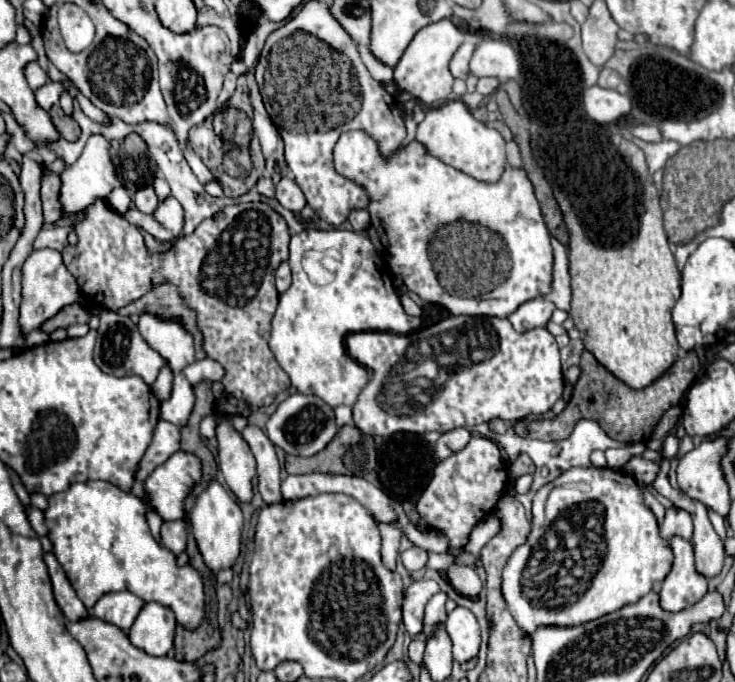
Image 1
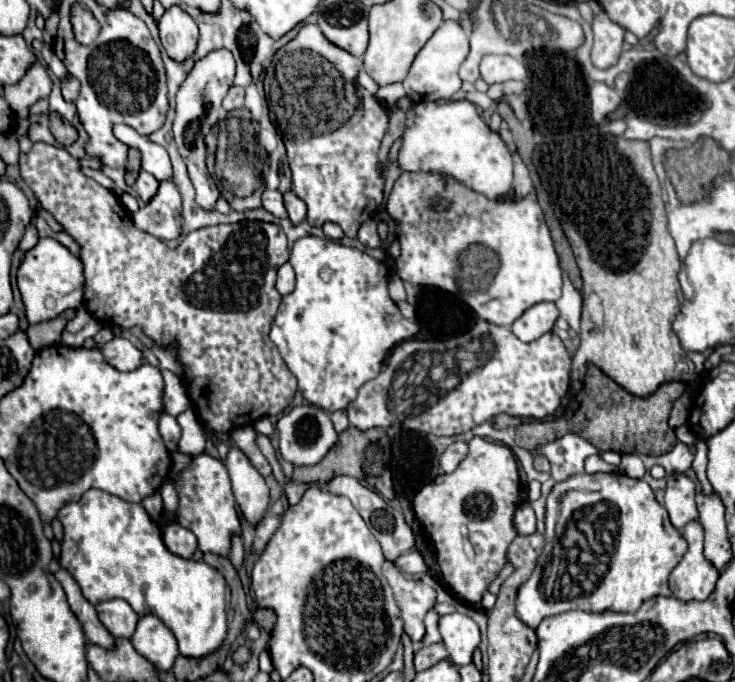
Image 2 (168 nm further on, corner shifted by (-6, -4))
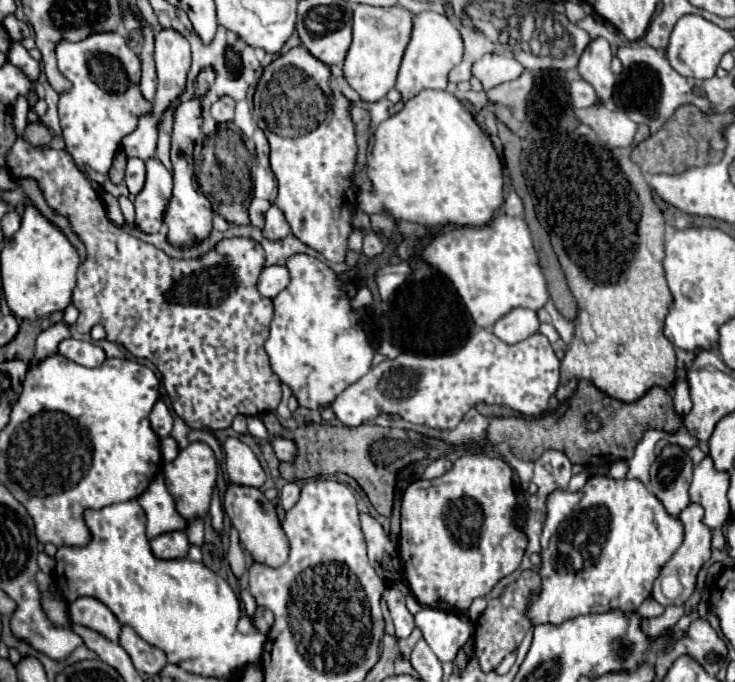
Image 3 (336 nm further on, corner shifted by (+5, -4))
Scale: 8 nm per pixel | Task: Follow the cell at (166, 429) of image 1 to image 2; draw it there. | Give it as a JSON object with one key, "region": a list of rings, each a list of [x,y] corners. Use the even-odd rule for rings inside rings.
{"region":[[[163,414],[161,420],[159,420],[159,434],[165,442],[165,448],[169,452],[175,452],[177,450],[177,444],[179,444],[179,438],[181,438],[181,428],[177,424],[177,420],[169,414]]]}

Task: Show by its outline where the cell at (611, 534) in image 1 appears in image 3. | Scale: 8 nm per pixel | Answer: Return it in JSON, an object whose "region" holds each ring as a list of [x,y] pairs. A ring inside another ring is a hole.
{"region":[[[594,476],[594,478],[590,478],[590,480],[586,482],[586,486],[584,486],[580,492],[576,492],[576,494],[566,492],[566,490],[564,490],[564,492],[552,492],[552,496],[548,496],[548,504],[546,504],[546,506],[548,506],[548,518],[546,518],[546,522],[544,522],[542,538],[540,538],[540,544],[542,544],[542,568],[540,568],[542,590],[540,590],[540,594],[534,594],[534,596],[530,598],[530,608],[528,608],[528,616],[530,616],[530,620],[532,620],[534,626],[536,626],[536,624],[544,624],[544,622],[548,622],[548,624],[560,624],[560,622],[570,620],[570,618],[576,618],[576,616],[580,616],[580,614],[610,612],[610,610],[616,610],[616,608],[620,608],[622,612],[634,612],[634,610],[650,596],[652,584],[654,584],[654,580],[658,578],[662,566],[672,558],[672,554],[676,552],[676,548],[682,544],[682,538],[684,538],[682,522],[680,522],[678,518],[670,516],[670,514],[664,510],[662,502],[660,502],[652,492],[648,492],[648,488],[646,488],[640,480],[626,480],[626,478],[624,478],[624,480],[614,480],[614,478],[608,478],[608,476]],[[566,518],[570,518],[570,544],[550,544],[552,536],[558,532],[560,524],[562,524]]]}

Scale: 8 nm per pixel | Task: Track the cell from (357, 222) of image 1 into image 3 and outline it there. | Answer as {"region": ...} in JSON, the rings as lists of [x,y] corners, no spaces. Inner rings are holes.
{"region":[[[364,234],[364,248],[362,250],[364,250],[364,254],[368,258],[374,258],[374,256],[382,254],[384,244],[382,244],[382,240],[376,234]]]}

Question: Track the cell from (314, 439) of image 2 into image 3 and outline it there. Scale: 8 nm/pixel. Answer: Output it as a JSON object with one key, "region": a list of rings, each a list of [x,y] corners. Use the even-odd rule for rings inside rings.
{"region":[[[274,440],[272,446],[280,462],[288,462],[292,456],[296,456],[296,444],[292,444],[292,440]]]}

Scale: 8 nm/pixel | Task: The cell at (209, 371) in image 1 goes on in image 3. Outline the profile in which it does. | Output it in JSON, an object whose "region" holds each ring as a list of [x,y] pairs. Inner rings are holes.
{"region":[[[74,338],[62,340],[60,346],[58,346],[58,354],[76,362],[76,364],[80,364],[80,366],[88,366],[88,368],[100,366],[106,360],[106,354],[100,346],[96,346],[92,342],[74,340]]]}

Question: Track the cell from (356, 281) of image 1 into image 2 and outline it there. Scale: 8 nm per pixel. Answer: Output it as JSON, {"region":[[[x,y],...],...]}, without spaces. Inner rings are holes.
{"region":[[[310,235],[293,244],[289,262],[295,268],[297,286],[281,300],[271,328],[271,342],[281,352],[287,368],[295,374],[299,392],[309,404],[327,408],[327,412],[345,410],[357,398],[359,388],[381,372],[387,352],[395,344],[413,338],[419,332],[419,324],[401,316],[397,304],[389,296],[387,266],[367,252],[343,246],[337,240],[321,240]]]}

